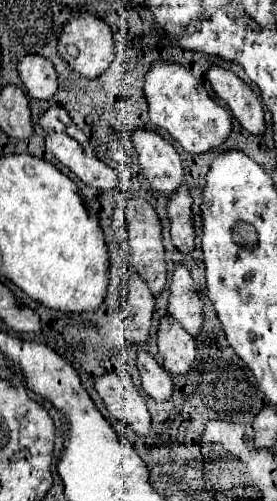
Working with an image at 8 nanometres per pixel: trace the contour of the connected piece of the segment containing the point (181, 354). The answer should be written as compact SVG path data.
M171 316L161 318L157 332L159 352L163 356L163 366L173 376L185 376L187 370L193 370L195 362L195 338L179 326Z

